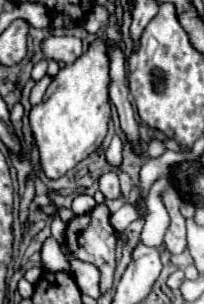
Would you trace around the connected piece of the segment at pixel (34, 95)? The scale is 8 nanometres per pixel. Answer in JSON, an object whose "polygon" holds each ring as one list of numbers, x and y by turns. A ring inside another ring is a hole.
{"polygon":[[43,77,41,81,37,81,35,83,35,87,33,87,33,91,31,91,31,105,37,105,41,99,43,99,43,89,47,87,51,83,51,77]]}

